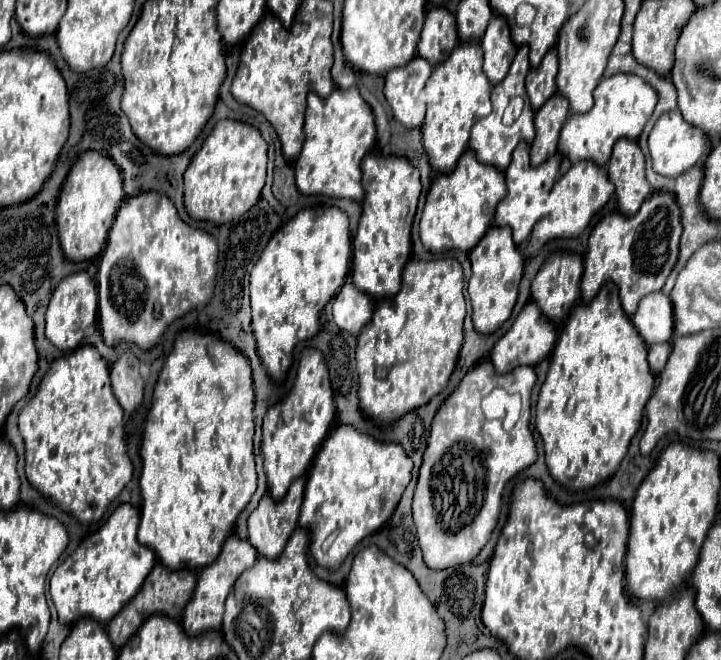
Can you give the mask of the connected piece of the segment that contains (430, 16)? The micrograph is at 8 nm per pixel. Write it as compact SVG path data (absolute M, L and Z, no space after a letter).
M431 6L425 16L425 26L417 46L417 54L427 58L431 64L443 62L447 54L459 44L459 34L455 26L455 14L447 8Z

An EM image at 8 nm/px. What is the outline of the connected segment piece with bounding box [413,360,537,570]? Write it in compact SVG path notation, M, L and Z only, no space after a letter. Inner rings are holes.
M481 360L463 376L457 390L439 406L433 418L413 498L417 538L429 568L443 570L471 562L497 526L505 484L537 460L537 448L529 430L531 388L535 380L537 376L531 366L519 366L507 374L497 374L489 360ZM495 386L509 394L519 392L523 396L523 410L515 428L505 438L491 438L489 432L489 442L485 442L481 398Z

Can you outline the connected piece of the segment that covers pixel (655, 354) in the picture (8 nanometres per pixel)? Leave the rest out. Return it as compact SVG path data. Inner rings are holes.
M663 342L663 344L653 344L649 346L649 356L647 356L647 362L651 366L651 372L659 374L663 370L663 366L667 364L667 358L671 354L673 346L671 342Z

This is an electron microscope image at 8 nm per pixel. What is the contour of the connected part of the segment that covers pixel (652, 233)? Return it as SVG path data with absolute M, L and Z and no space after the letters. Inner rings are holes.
M671 192L651 194L633 216L625 216L621 212L603 216L589 236L589 250L585 254L585 270L581 278L581 298L589 302L597 294L599 286L611 280L619 286L623 310L631 318L639 298L663 288L679 256L679 238L681 210Z

